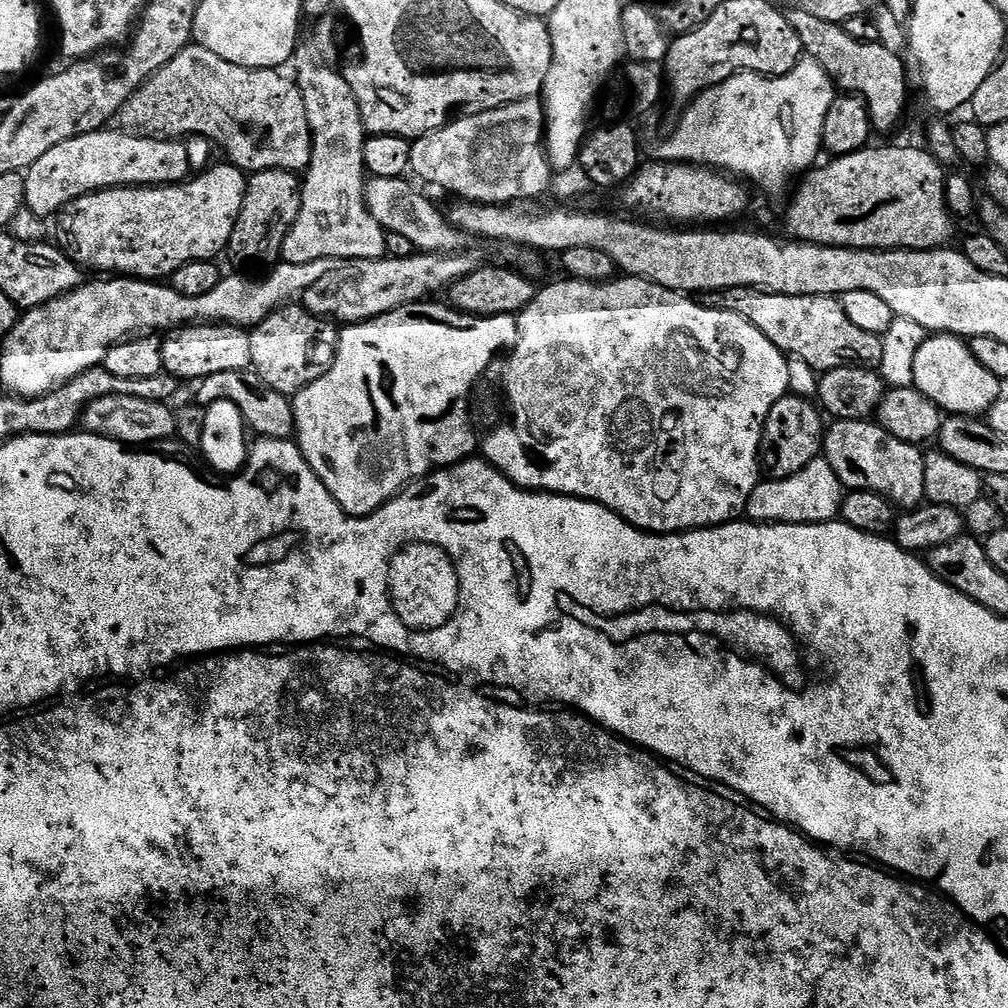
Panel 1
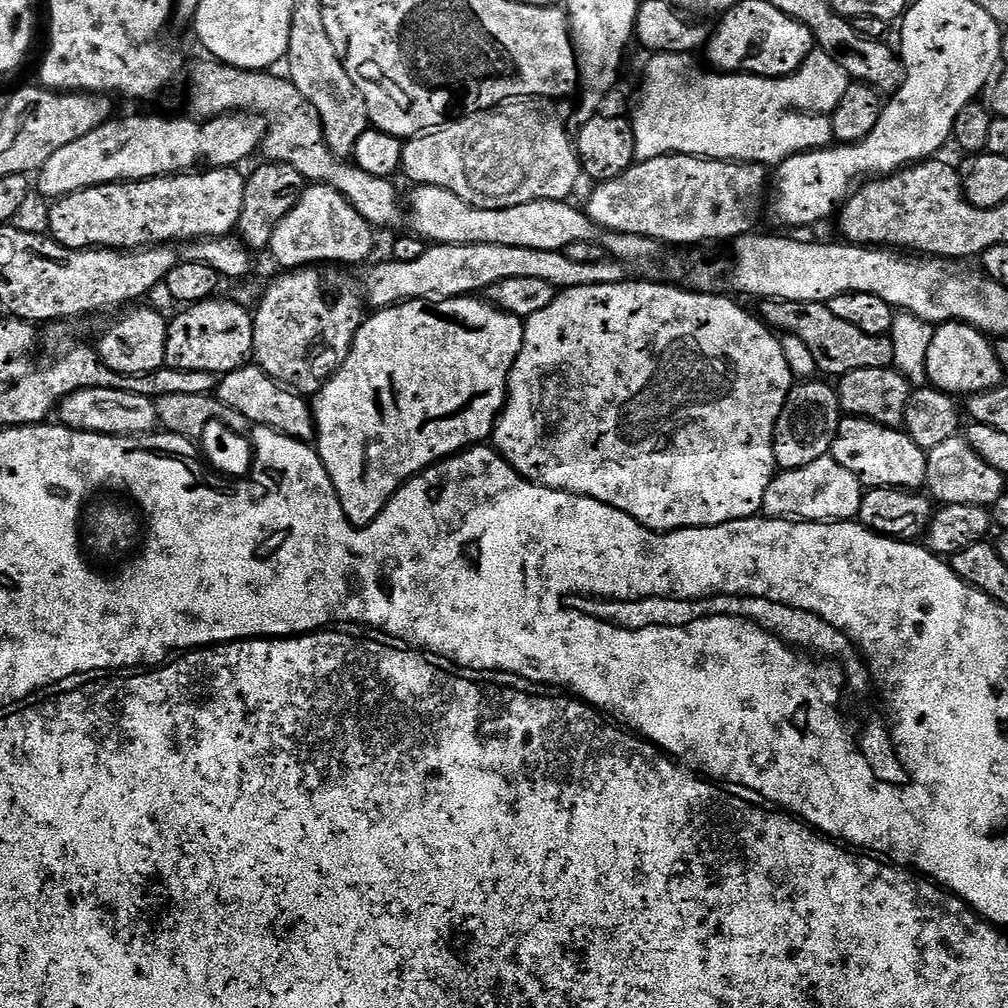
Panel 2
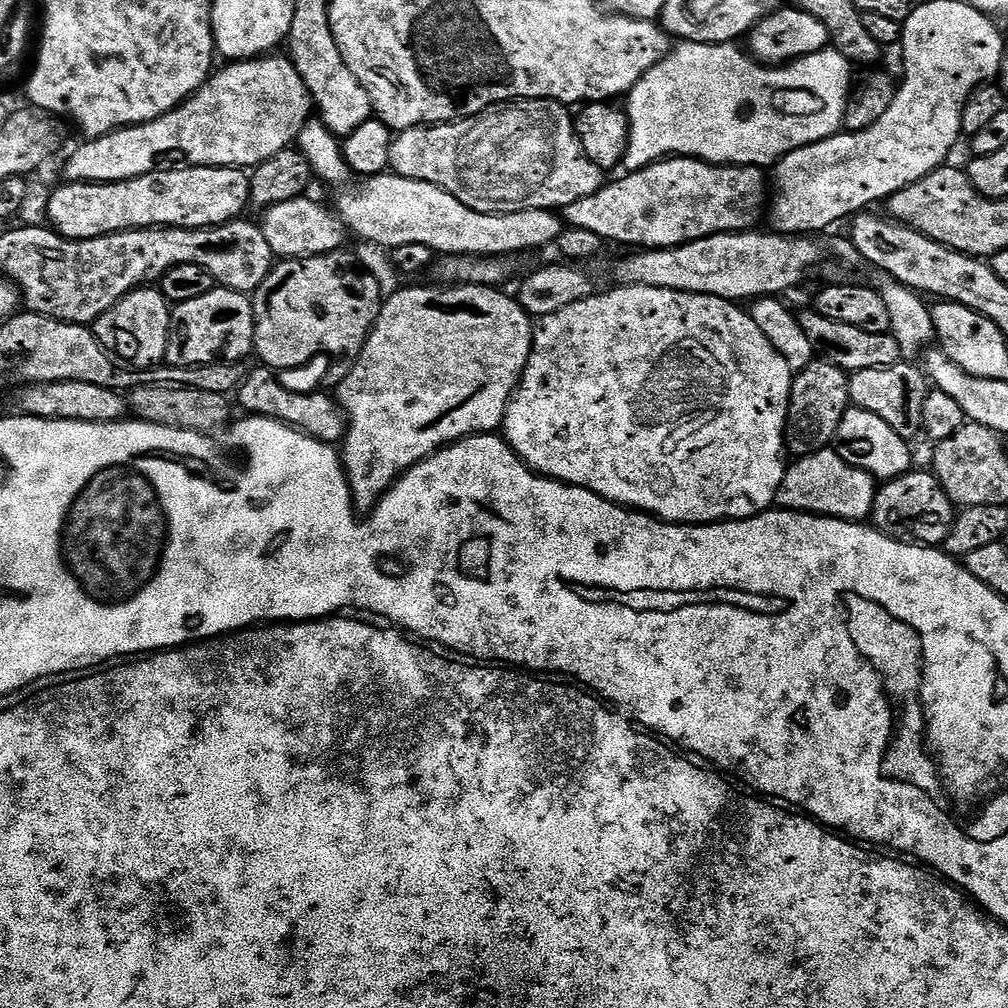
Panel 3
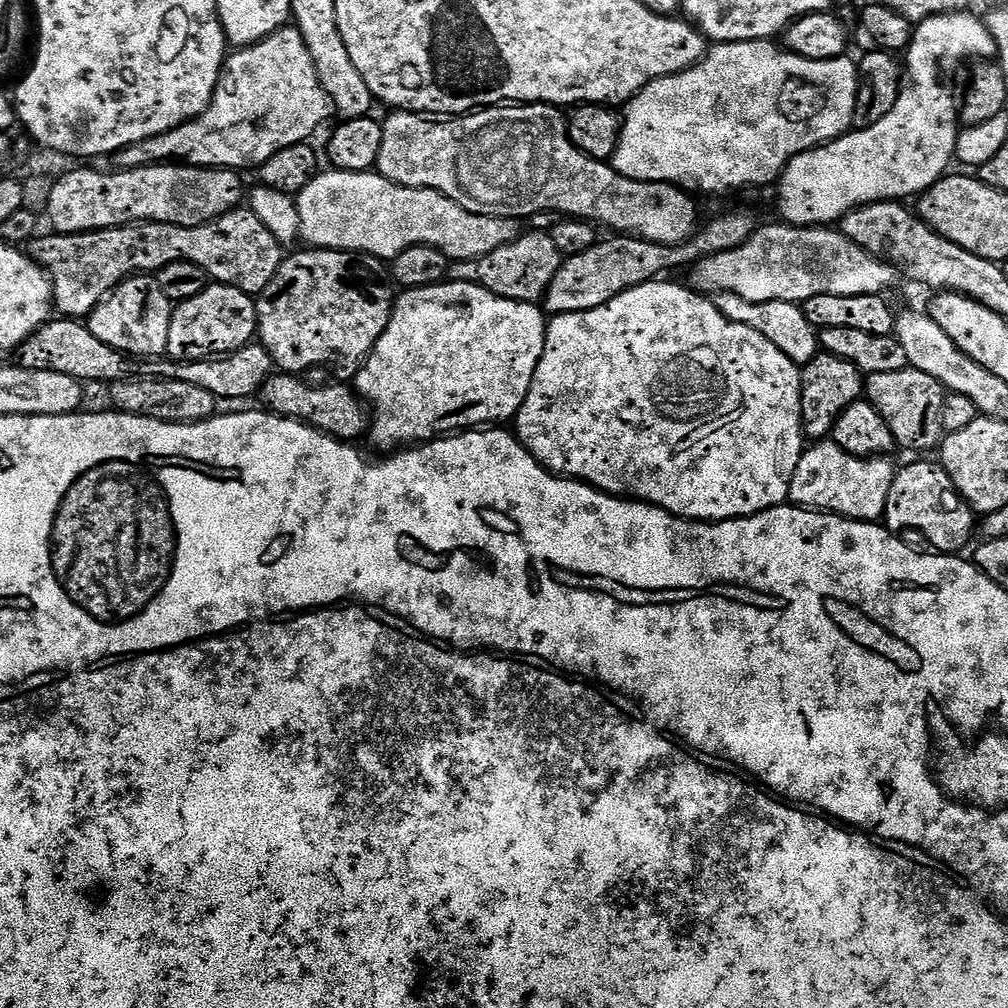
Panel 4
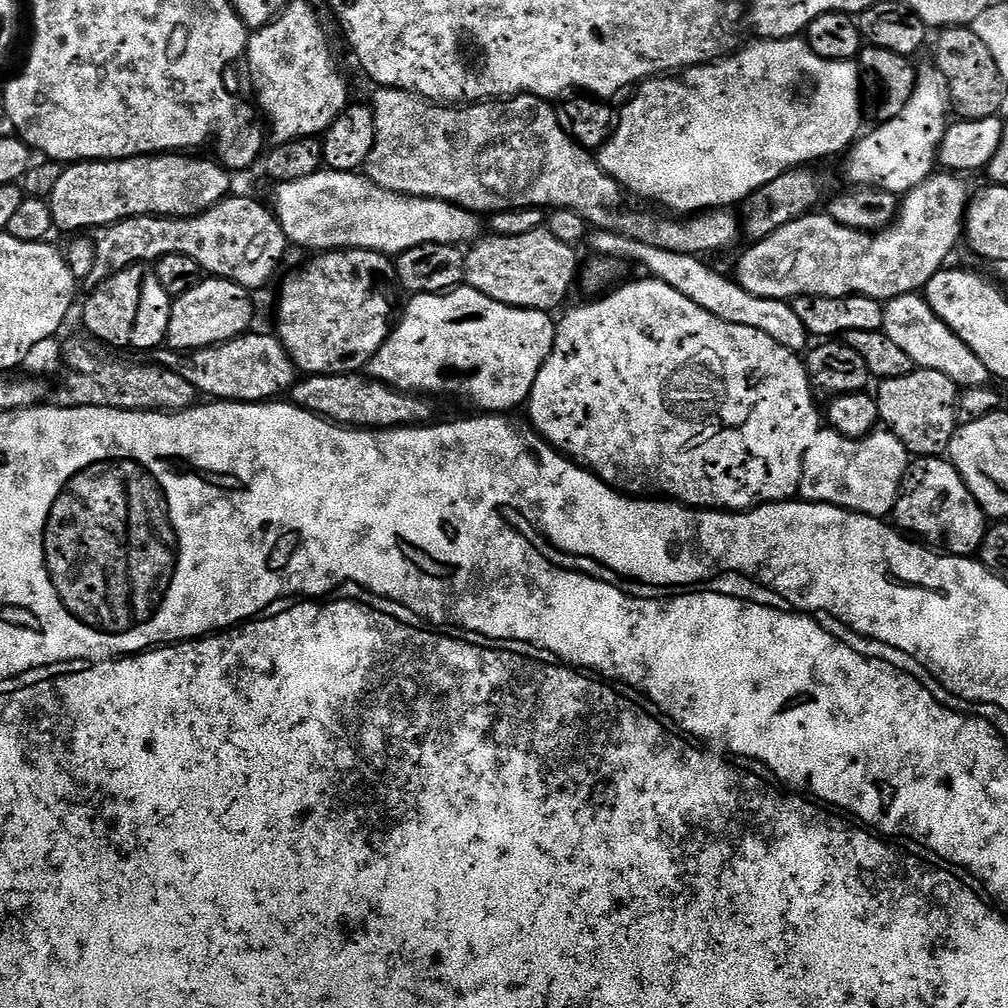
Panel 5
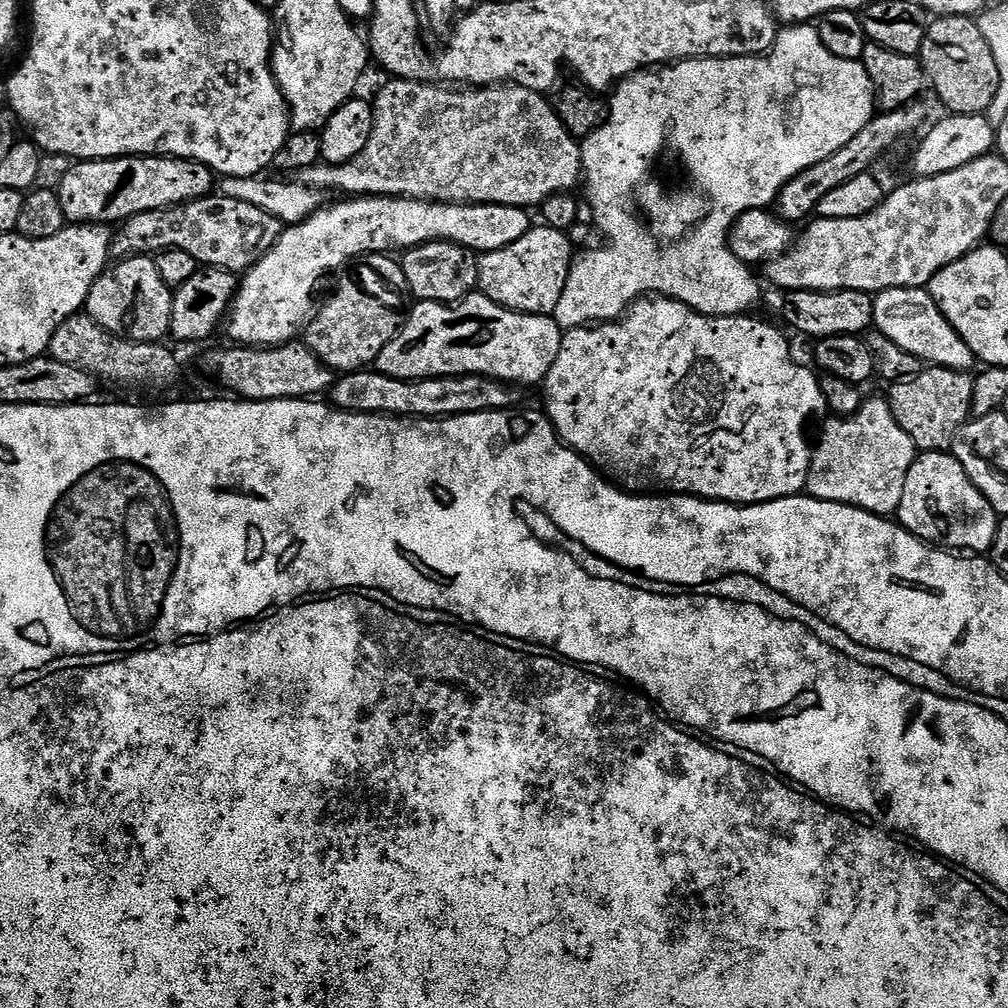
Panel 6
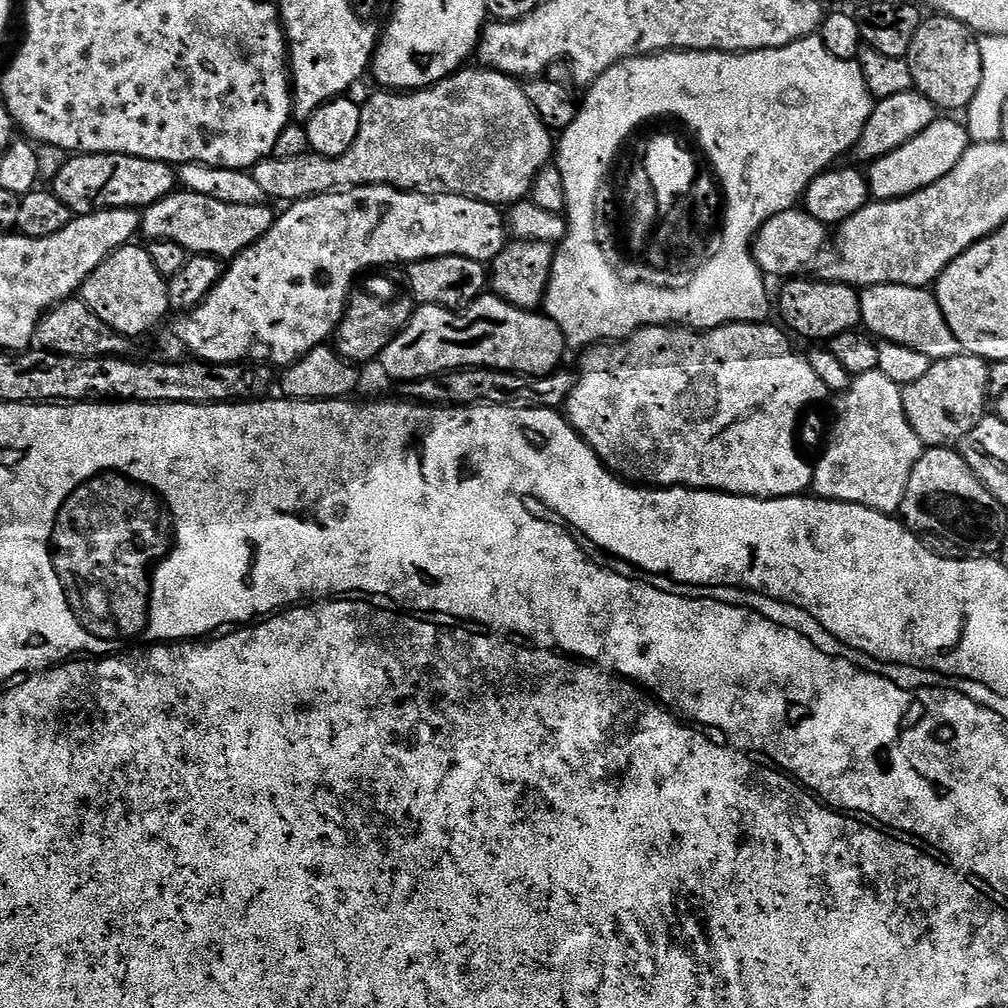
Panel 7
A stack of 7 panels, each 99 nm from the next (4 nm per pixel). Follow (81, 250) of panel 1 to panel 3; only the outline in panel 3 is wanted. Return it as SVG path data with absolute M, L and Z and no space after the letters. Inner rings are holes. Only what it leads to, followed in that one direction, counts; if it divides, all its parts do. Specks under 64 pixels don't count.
M171 168L169 172L151 172L145 176L130 178L122 182L110 182L109 184L70 184L64 182L61 185L61 188L58 188L58 186L52 188L48 224L68 240L89 240L90 238L98 238L115 232L128 232L132 228L213 228L219 224L225 224L237 219L243 213L240 211L249 207L250 176L242 168Z

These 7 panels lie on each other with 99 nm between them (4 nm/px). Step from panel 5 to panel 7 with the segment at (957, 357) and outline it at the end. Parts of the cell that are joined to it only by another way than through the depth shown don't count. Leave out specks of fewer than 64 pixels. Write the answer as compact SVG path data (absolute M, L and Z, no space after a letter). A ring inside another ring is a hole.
M879 284L860 292L860 305L863 327L873 337L922 350L922 354L926 354L932 361L961 355L958 338L954 338L954 330L950 330L940 304L931 291L901 284Z

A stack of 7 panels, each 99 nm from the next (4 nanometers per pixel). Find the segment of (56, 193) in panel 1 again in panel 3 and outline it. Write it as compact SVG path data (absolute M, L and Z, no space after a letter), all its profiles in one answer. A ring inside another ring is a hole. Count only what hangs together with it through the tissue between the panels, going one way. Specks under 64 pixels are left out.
M265 54L259 58L225 63L223 65L225 68L221 72L220 69L213 71L212 75L208 77L208 81L190 99L179 104L174 110L162 114L162 118L154 118L150 122L142 122L129 128L119 128L110 134L99 136L96 140L85 139L84 145L74 149L72 157L65 162L63 179L70 184L109 184L110 182L138 178L151 172L169 172L171 168L242 168L245 170L257 168L262 162L266 162L266 158L274 158L274 154L278 154L284 148L293 147L300 139L300 131L308 125L308 121L314 116L312 96L306 90L298 70L287 55L276 55L280 54Z

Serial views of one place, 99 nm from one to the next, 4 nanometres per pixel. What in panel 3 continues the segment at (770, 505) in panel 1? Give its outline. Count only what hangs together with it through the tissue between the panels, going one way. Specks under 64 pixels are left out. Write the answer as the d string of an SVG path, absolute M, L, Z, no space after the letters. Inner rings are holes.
M831 447L809 456L801 456L784 470L776 504L790 512L807 512L814 516L834 516L837 520L864 522L871 517L878 481L866 470L850 466Z

